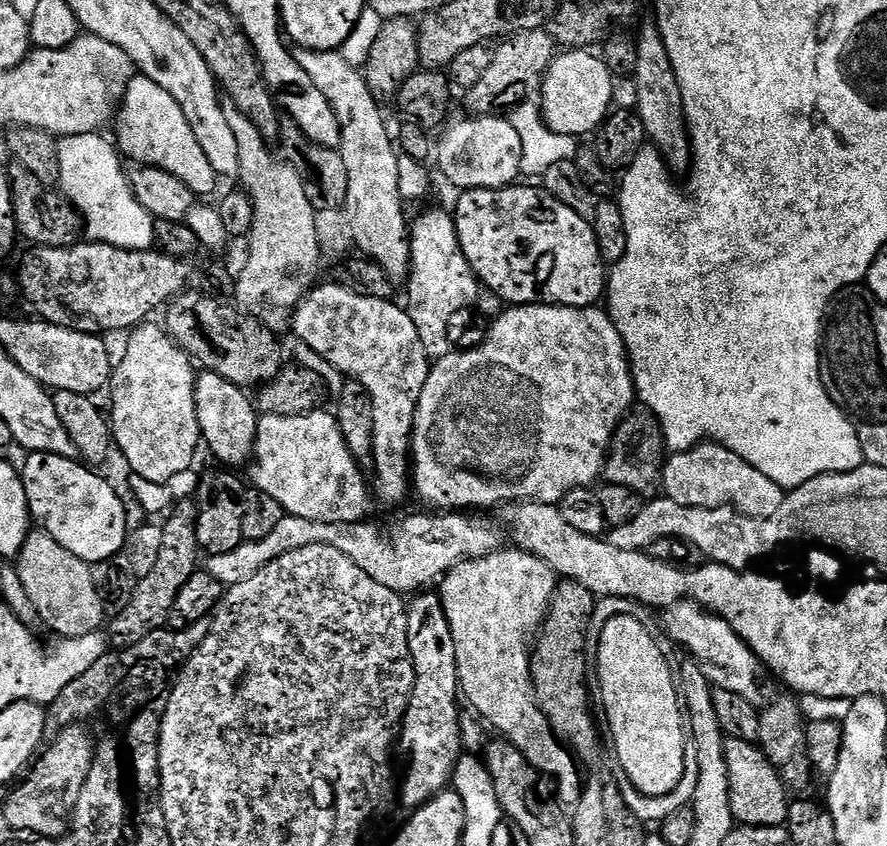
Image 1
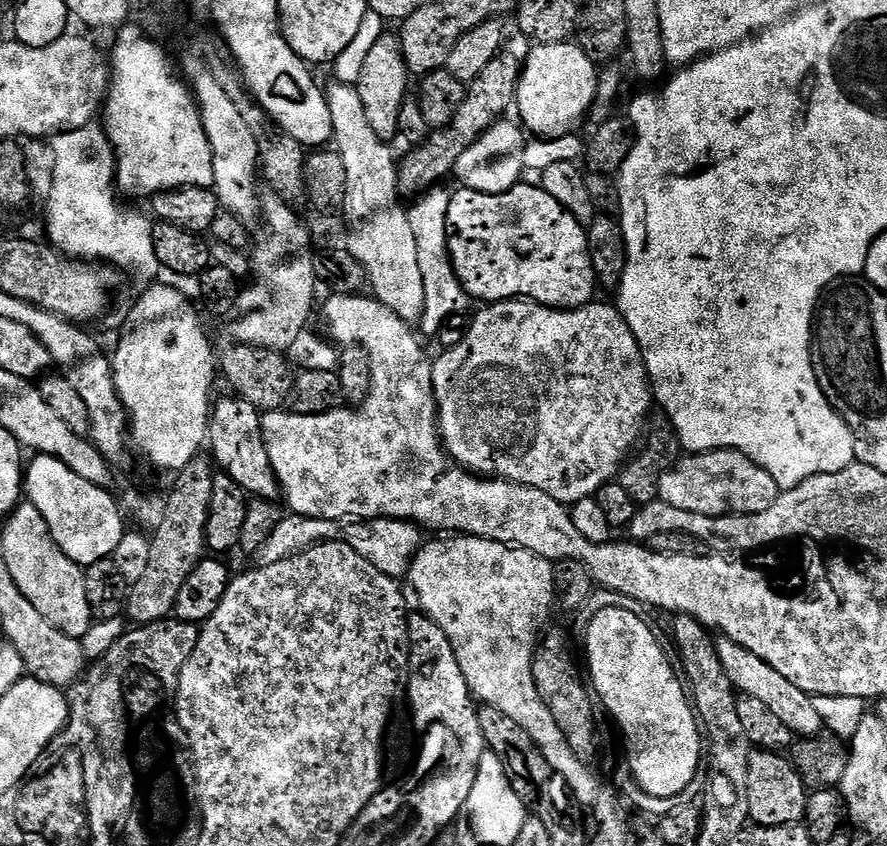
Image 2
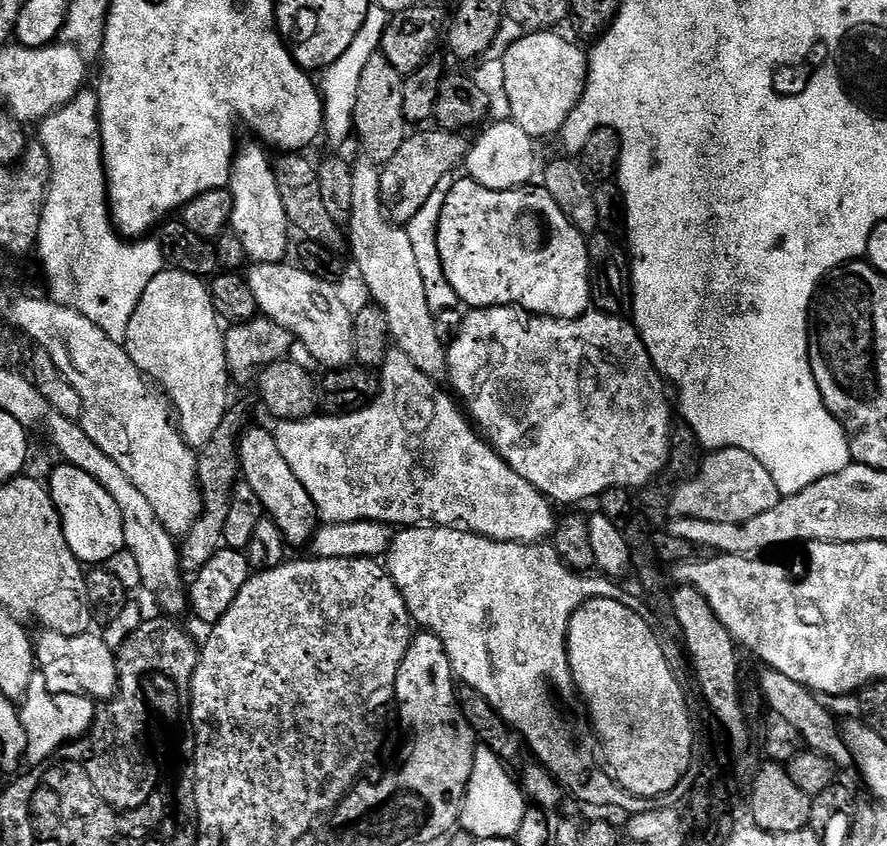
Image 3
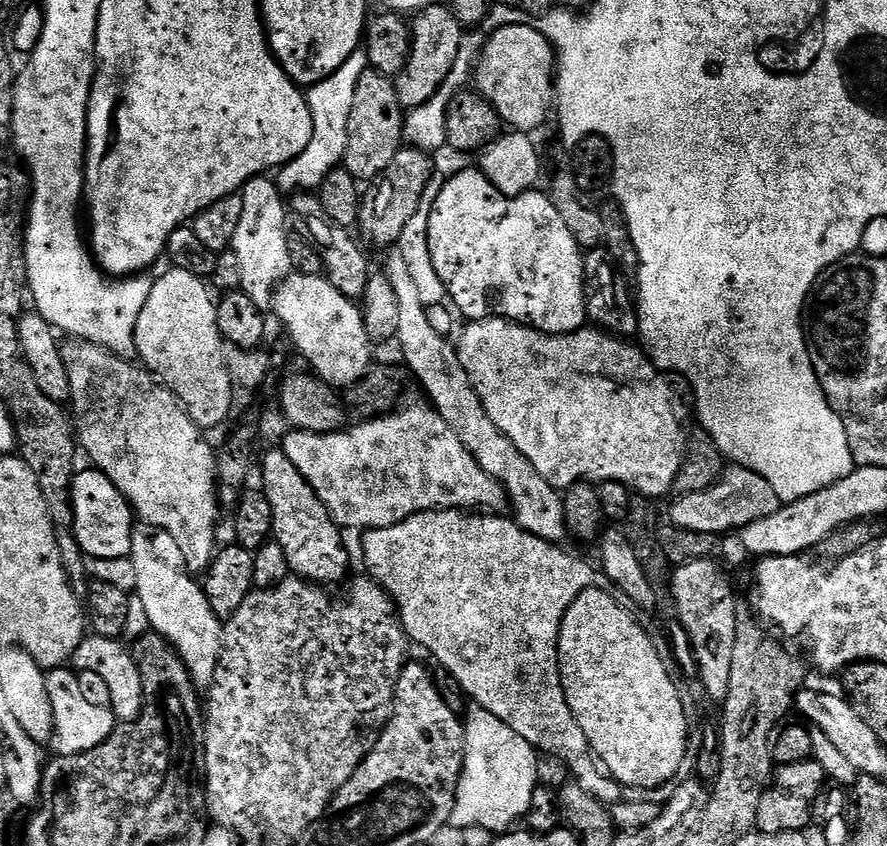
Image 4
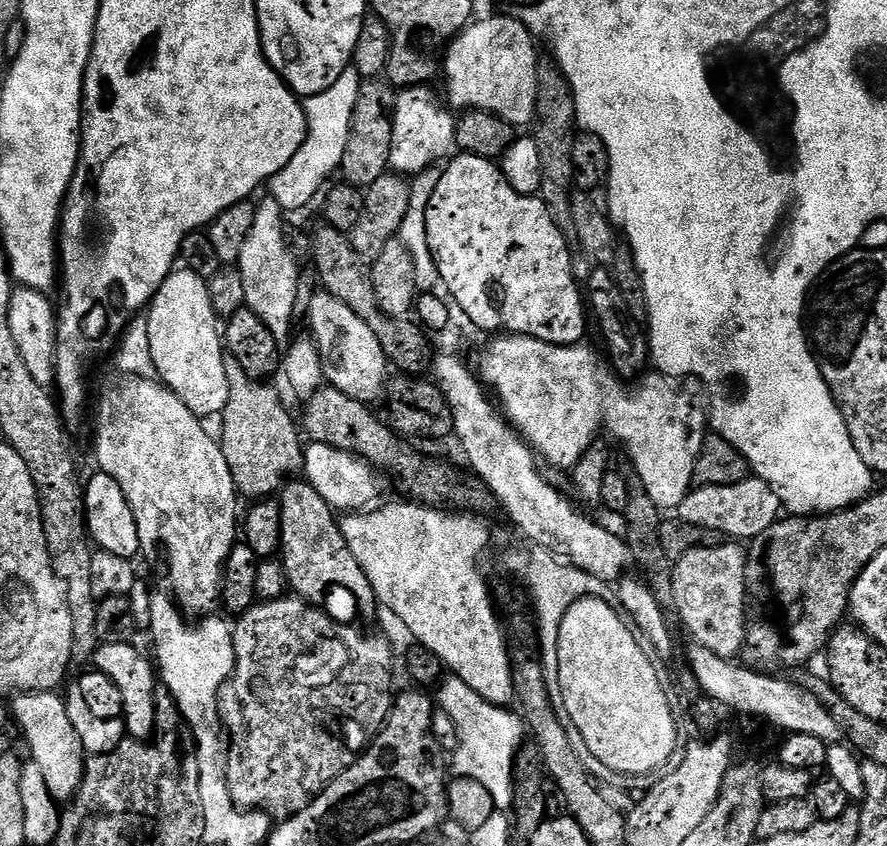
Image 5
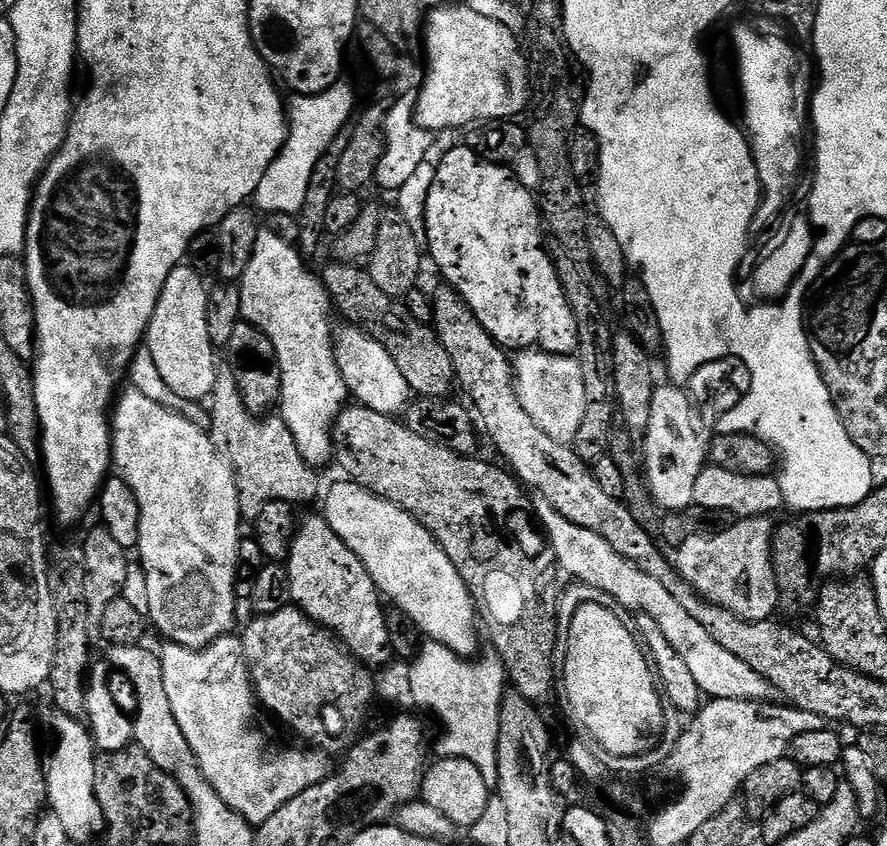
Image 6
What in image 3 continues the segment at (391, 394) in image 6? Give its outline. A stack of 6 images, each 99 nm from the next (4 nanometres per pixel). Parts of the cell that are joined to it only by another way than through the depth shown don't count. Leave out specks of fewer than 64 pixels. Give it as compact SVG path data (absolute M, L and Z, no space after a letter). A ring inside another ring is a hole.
M288 262L253 263L244 277L254 295L257 311L304 344L319 367L339 370L353 363L355 317L353 311L349 311L338 296L329 279L312 275L299 265L290 266Z

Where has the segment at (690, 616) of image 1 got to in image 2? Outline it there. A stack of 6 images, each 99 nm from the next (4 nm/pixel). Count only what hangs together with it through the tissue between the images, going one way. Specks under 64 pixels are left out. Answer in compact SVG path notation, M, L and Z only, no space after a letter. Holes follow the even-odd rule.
M720 638L716 640L716 649L722 666L732 682L732 687L737 693L758 698L758 702L763 702L782 722L786 722L786 726L790 726L790 730L797 737L816 738L825 731L825 724L809 692L798 690L794 682L782 678L782 674L774 670L774 666L762 662L758 654L750 654L750 650L738 646L738 642Z

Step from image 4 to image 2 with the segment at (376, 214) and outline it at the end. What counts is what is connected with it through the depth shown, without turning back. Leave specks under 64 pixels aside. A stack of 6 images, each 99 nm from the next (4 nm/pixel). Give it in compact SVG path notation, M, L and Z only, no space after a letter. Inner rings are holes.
M513 35L504 45L504 51L498 53L494 62L478 74L478 78L467 85L468 96L458 108L447 128L433 131L411 149L405 160L399 161L396 169L401 197L419 198L425 192L437 187L444 179L451 177L456 170L456 163L462 154L474 145L487 131L495 126L497 121L503 121L507 108L511 109L516 102L516 87L520 81L520 71L524 68L524 60L530 51L530 41L527 36Z

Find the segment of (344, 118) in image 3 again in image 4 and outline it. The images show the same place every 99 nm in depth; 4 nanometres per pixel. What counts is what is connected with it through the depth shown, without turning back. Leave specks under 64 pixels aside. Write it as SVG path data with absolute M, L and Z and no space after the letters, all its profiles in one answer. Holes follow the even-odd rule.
M358 50L330 74L322 82L311 85L306 95L310 114L314 122L314 134L310 138L310 146L298 154L278 172L278 187L284 194L299 194L305 190L319 189L322 181L343 161L348 127L350 126L350 106L354 106L354 86L358 86L358 78L369 67L367 51Z

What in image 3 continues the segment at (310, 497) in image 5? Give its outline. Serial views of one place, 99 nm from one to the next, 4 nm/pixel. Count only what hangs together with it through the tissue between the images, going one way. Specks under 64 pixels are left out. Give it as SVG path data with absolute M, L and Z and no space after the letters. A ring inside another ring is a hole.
M248 426L239 435L239 475L243 483L258 494L258 502L262 502L267 519L272 520L278 526L278 530L284 535L289 545L307 545L316 535L318 517L316 507L306 494L306 486L294 478L294 470L282 458L282 450L278 450L278 442L271 431L264 428Z

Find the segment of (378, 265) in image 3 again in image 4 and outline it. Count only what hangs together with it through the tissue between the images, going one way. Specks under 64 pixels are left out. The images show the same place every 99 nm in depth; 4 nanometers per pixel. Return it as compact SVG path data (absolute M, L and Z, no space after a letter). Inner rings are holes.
M392 254L388 260L388 269L386 269L388 281L394 286L394 294L398 294L398 330L396 331L396 340L400 348L404 351L403 363L407 371L411 373L414 380L424 387L427 399L442 418L462 438L462 446L474 454L478 466L490 474L504 488L508 494L511 511L514 513L514 519L522 530L534 534L543 540L555 541L556 528L564 528L564 501L561 493L542 478L534 470L534 466L490 422L470 378L460 361L459 351L432 325L429 309L424 307L422 298L418 298L418 290L414 287L414 278L410 278L410 270L406 266L404 259L398 254Z

